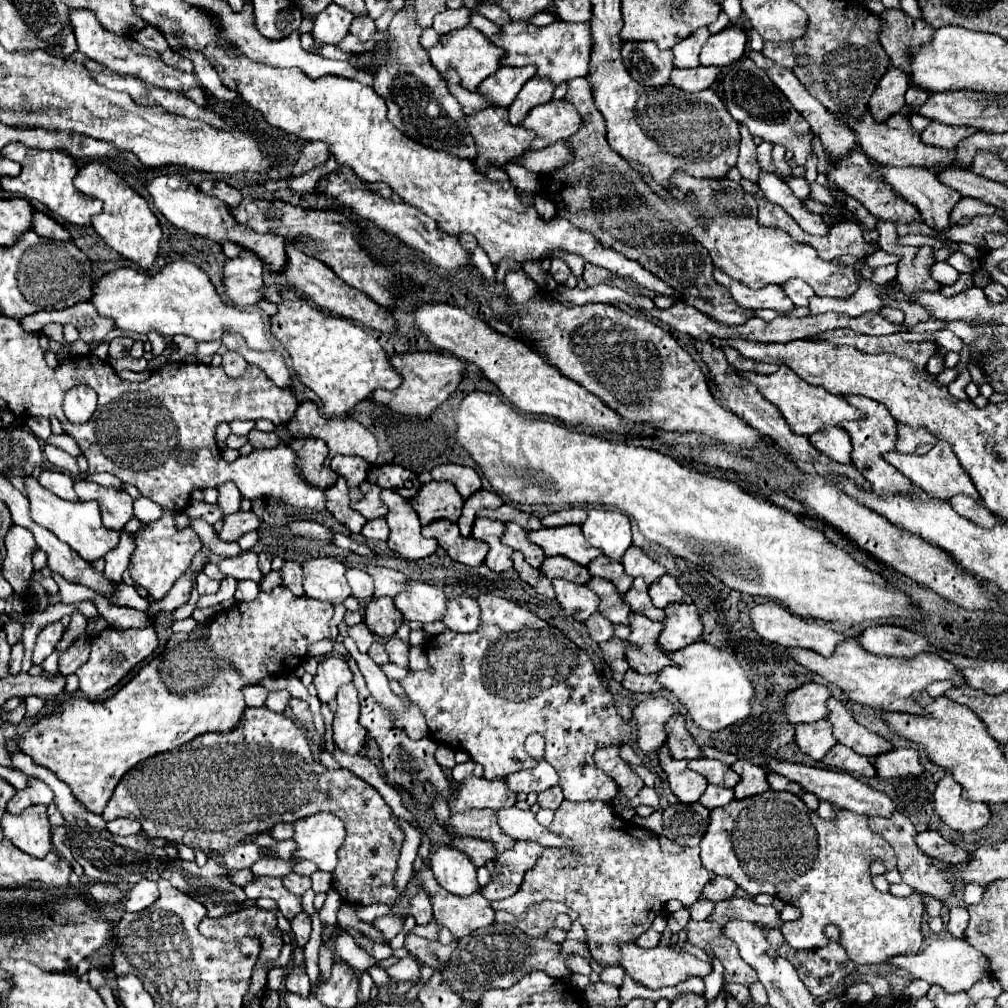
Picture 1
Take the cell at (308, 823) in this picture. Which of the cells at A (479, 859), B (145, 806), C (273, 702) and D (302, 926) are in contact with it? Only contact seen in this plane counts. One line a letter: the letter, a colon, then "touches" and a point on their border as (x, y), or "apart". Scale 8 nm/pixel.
A: apart
B: touches (343, 827)
C: apart
D: apart

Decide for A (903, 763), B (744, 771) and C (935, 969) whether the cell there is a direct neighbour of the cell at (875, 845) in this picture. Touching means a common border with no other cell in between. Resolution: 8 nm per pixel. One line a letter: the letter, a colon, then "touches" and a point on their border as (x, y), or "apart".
A: apart
B: touches (752, 795)
C: touches (906, 953)

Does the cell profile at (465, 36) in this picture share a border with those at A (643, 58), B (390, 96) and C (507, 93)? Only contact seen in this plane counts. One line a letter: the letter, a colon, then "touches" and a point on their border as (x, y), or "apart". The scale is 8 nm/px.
A: apart
B: touches (432, 63)
C: touches (488, 77)

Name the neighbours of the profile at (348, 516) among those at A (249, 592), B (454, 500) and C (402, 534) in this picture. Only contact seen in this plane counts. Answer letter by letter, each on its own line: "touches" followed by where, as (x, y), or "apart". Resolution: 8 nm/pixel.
A: apart
B: apart
C: apart

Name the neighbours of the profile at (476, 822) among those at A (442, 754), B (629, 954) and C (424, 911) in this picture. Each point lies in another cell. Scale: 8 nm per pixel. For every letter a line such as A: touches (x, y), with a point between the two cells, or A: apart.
A: apart
B: apart
C: apart

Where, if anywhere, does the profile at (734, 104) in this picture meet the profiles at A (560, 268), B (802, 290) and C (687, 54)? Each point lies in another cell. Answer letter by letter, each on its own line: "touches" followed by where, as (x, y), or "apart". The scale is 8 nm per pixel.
A: apart
B: apart
C: apart

